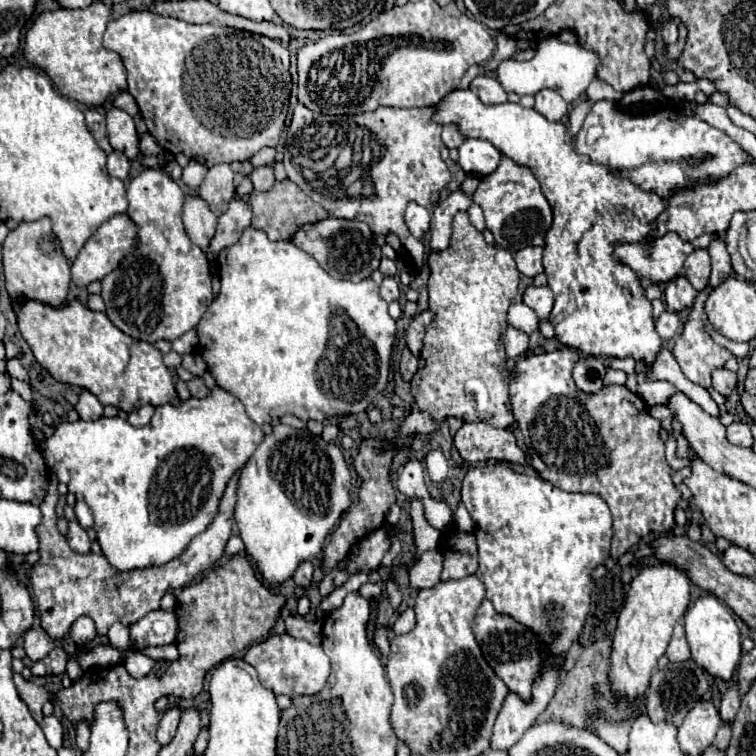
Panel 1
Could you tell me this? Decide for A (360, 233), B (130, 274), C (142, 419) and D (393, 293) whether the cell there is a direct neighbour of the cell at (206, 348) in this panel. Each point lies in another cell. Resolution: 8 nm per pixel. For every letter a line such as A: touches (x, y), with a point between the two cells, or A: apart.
A: touches (323, 268)
B: touches (203, 313)
C: apart
D: touches (381, 296)

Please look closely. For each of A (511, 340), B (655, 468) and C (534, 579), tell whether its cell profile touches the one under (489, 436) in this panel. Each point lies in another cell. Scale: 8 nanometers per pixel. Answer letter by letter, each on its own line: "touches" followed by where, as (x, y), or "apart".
A: apart
B: touches (519, 446)
C: touches (489, 462)

